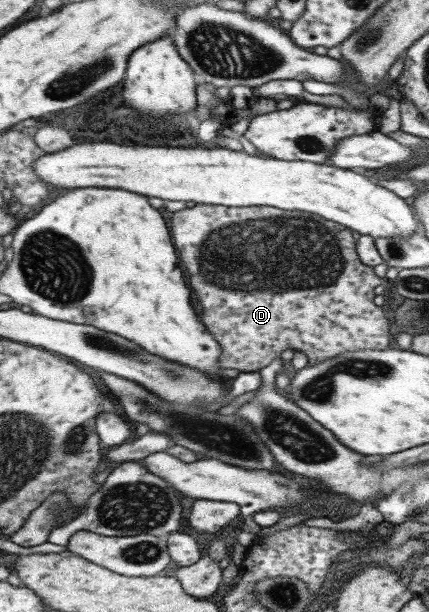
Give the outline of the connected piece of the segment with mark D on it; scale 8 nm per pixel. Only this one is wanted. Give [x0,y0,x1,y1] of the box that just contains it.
[169,203,389,373]

